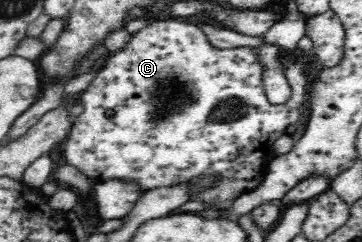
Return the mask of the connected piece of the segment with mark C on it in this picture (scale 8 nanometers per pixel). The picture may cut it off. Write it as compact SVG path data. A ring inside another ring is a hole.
M158 20L152 21L147 26L138 30L131 37L131 41L121 51L111 54L105 66L97 73L92 83L81 93L81 101L84 103L84 111L75 118L75 123L70 129L70 135L64 142L64 159L66 164L78 169L82 175L92 180L94 185L107 182L134 182L140 187L142 193L163 189L163 187L177 187L196 184L203 178L218 177L214 181L214 186L208 186L208 189L202 191L192 191L188 193L188 202L200 202L210 206L212 210L225 210L230 208L233 202L243 194L253 191L260 187L264 182L267 168L271 163L270 159L276 156L274 152L274 142L281 136L286 134L286 128L300 119L300 111L304 109L304 100L307 97L306 87L308 87L308 74L315 72L316 65L308 60L307 62L295 62L290 67L284 67L286 70L286 78L291 87L290 97L282 103L270 103L262 81L262 68L257 62L256 56L253 54L252 47L241 47L235 49L217 49L214 48L209 39L206 38L202 28L196 24L187 21ZM105 109L113 109L116 114L115 118L106 118L104 116Z

